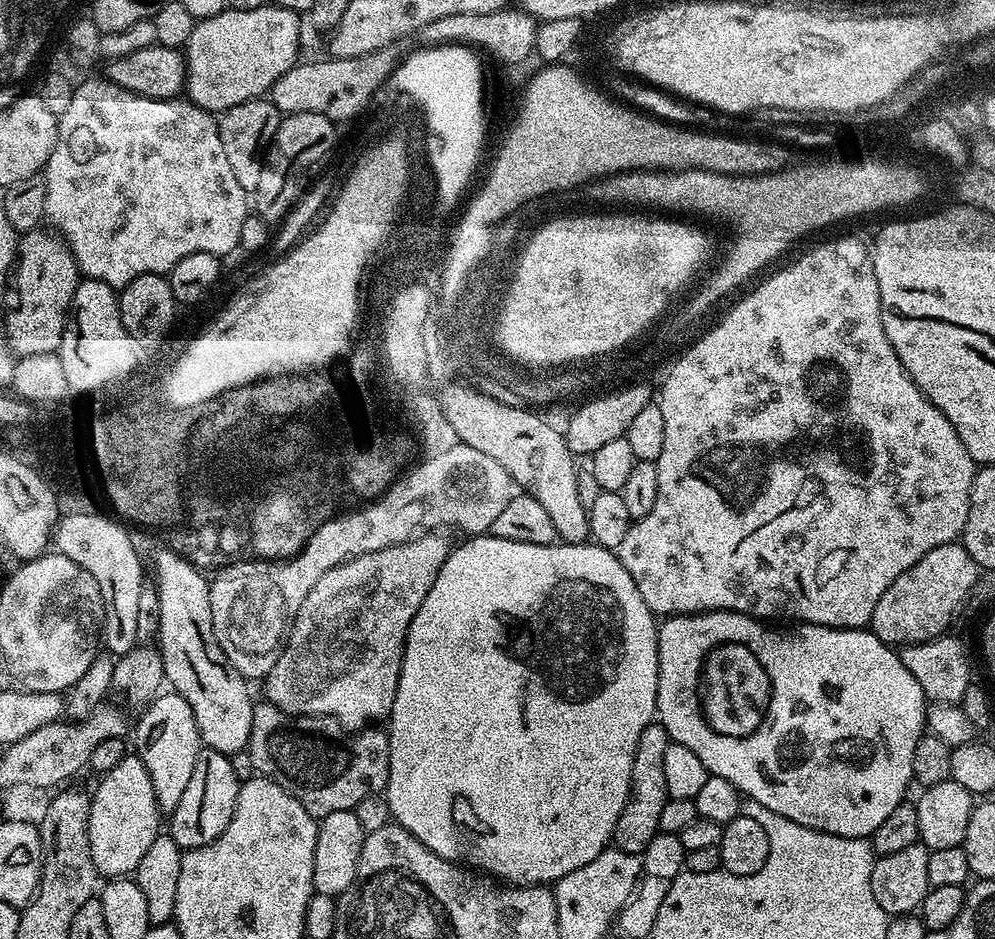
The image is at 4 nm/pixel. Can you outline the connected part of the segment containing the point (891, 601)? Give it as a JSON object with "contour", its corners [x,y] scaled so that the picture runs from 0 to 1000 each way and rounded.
{"contour":[[[958,577],[935,586],[935,590],[931,590],[926,596],[919,599],[919,603],[915,603],[915,607],[911,607],[903,616],[898,616],[898,620],[890,628],[890,633],[886,633],[886,637],[882,637],[882,645],[878,645],[874,672],[888,686],[897,688],[926,686],[937,682],[940,677],[950,676],[956,670],[953,668],[956,667],[961,651],[974,638],[976,628],[981,623],[982,612],[983,603],[979,599],[979,594],[975,594],[975,590],[969,585],[968,578]]]}

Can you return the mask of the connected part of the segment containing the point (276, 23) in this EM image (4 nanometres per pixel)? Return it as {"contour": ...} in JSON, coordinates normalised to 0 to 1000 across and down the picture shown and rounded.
{"contour":[[[266,3],[257,11],[237,11],[226,7],[224,13],[206,21],[198,21],[189,46],[183,52],[187,73],[187,102],[192,110],[214,121],[230,119],[248,106],[272,99],[275,87],[297,67],[302,55],[302,21],[298,14]]]}

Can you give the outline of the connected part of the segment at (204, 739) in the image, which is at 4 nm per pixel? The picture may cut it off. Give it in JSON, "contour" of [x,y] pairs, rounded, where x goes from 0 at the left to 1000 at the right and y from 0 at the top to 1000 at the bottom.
{"contour":[[[181,588],[158,590],[155,621],[161,642],[159,689],[165,706],[165,723],[171,729],[172,736],[187,743],[195,760],[195,769],[199,773],[202,793],[231,807],[236,801],[244,801],[249,796],[251,773],[255,769],[255,744],[253,745],[253,737],[249,734],[250,725],[229,704],[229,698],[225,695],[223,688],[219,688],[219,679],[215,679],[215,662],[211,650],[211,618],[201,609],[202,606],[186,595]]]}

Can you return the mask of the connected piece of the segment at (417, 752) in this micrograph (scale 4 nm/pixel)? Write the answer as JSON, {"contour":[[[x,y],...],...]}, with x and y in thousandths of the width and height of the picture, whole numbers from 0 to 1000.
{"contour":[[[478,569],[467,579],[453,585],[444,603],[440,607],[440,616],[436,616],[436,624],[432,624],[432,633],[420,647],[420,654],[412,662],[412,671],[406,685],[404,714],[400,722],[400,739],[396,739],[396,752],[388,767],[390,781],[390,798],[392,799],[392,820],[390,821],[390,837],[388,851],[394,864],[394,873],[404,879],[410,887],[424,901],[428,901],[436,909],[453,916],[454,919],[469,922],[483,931],[489,931],[512,944],[555,944],[559,938],[569,935],[573,927],[581,927],[581,922],[589,922],[589,918],[597,918],[601,909],[615,899],[617,880],[621,875],[621,867],[625,867],[625,858],[629,856],[631,838],[635,832],[637,820],[637,799],[641,794],[641,786],[645,786],[645,777],[653,773],[659,766],[659,744],[661,743],[661,660],[654,650],[645,641],[645,633],[641,633],[641,624],[637,624],[637,616],[629,611],[629,603],[625,603],[622,591],[614,584],[607,584],[598,577],[572,579],[560,577],[557,579],[534,579],[533,577],[513,577],[509,573],[501,573],[493,569]]]}

